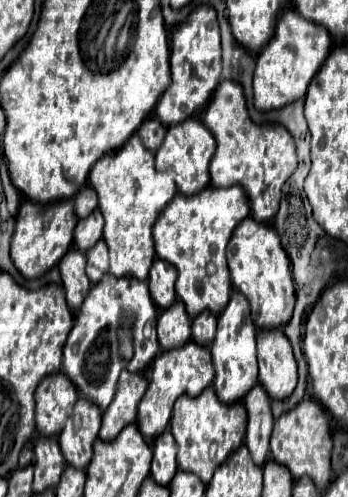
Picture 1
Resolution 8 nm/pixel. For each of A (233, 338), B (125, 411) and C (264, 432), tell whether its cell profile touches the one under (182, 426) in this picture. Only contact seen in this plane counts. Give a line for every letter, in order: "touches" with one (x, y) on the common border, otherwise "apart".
A: touches (221, 401)
B: apart
C: touches (247, 421)

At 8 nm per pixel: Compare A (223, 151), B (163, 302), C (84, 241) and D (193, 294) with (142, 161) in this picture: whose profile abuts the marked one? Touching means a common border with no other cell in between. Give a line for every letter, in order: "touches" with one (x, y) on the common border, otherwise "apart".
A: apart
B: touches (150, 267)
C: touches (104, 221)
D: touches (153, 225)

